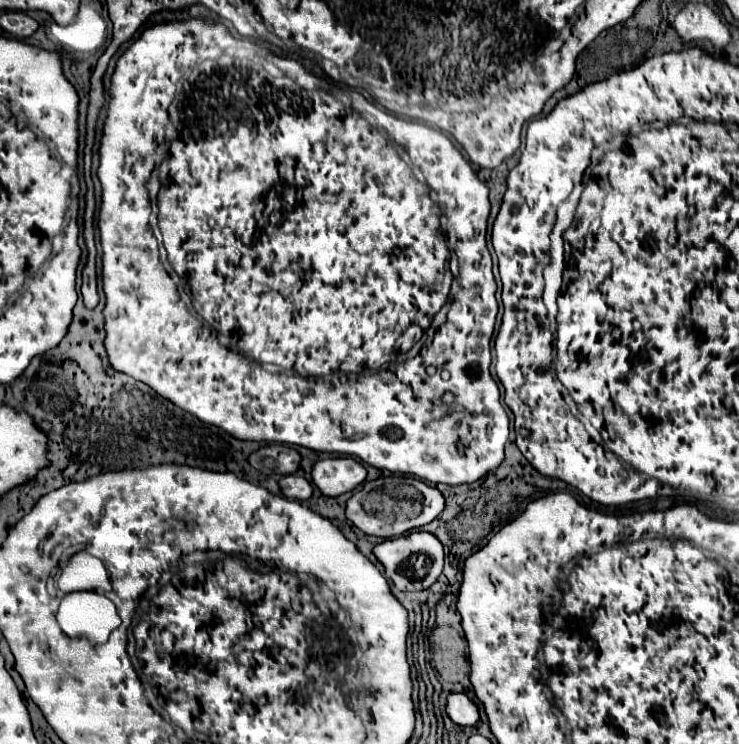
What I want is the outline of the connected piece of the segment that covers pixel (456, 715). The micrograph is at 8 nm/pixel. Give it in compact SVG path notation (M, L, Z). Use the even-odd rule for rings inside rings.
M449 694L445 712L457 726L475 726L479 720L477 704L465 694Z

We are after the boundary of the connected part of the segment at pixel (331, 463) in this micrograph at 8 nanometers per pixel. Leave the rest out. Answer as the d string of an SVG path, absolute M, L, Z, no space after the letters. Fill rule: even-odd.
M325 458L313 464L311 484L321 490L323 496L339 496L355 490L365 482L365 468L353 458Z

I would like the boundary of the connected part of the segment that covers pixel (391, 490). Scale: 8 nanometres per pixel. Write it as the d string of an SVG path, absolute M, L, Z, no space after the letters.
M385 476L377 478L373 482L365 482L361 490L357 490L345 504L345 516L349 522L353 522L363 534L379 536L379 538L391 538L399 536L407 530L419 528L435 520L441 510L445 508L445 500L441 492L435 486L429 486L413 476Z

